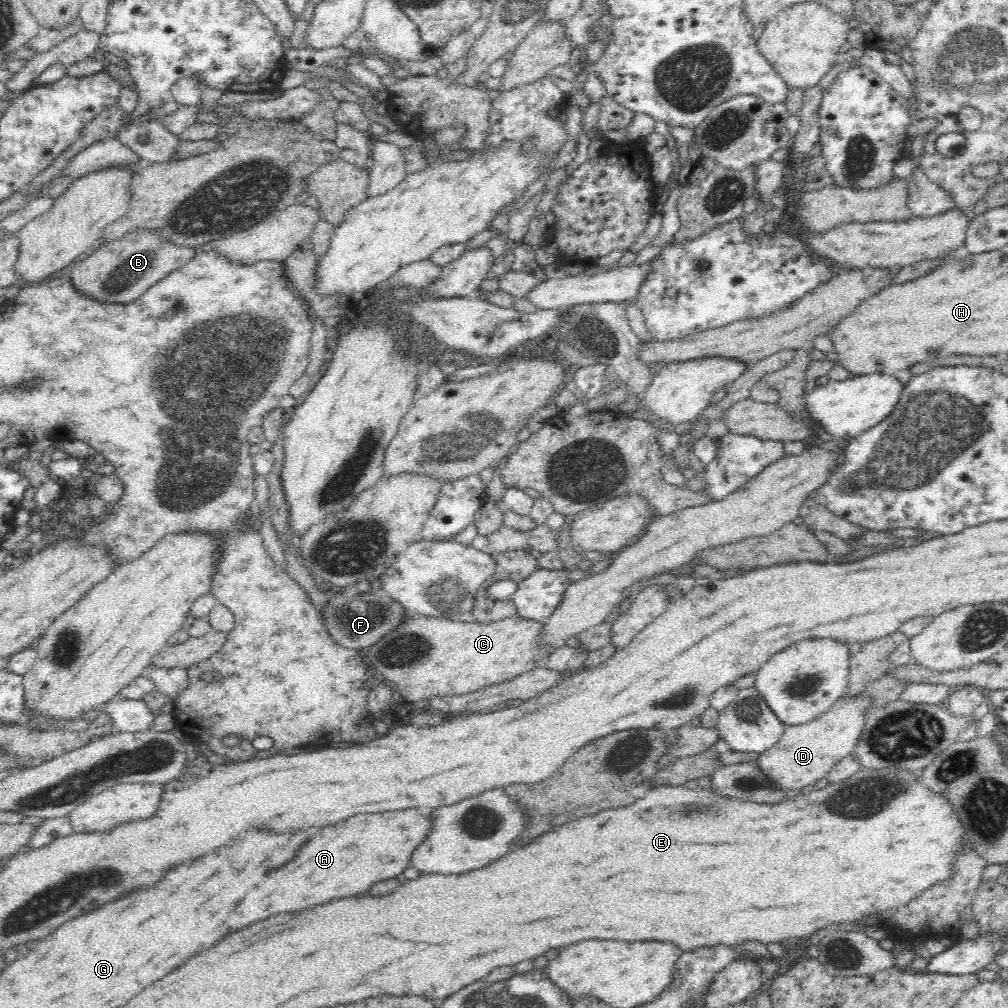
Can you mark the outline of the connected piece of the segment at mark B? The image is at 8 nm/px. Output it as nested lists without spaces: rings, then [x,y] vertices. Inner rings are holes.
[[[140,229],[126,233],[126,236],[116,242],[97,245],[84,256],[82,262],[75,264],[66,276],[72,280],[72,285],[84,294],[90,294],[102,302],[128,304],[140,298],[160,278],[188,264],[194,254],[194,248],[176,246],[156,232]]]

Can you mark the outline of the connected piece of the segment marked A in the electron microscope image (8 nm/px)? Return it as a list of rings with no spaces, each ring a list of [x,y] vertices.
[[[396,810],[380,814],[356,814],[344,822],[316,832],[296,854],[296,858],[266,876],[264,886],[256,886],[236,908],[236,928],[266,920],[280,912],[298,912],[316,904],[326,904],[348,894],[366,892],[376,882],[394,878],[410,866],[410,858],[420,842],[430,834],[430,816],[418,810]]]

